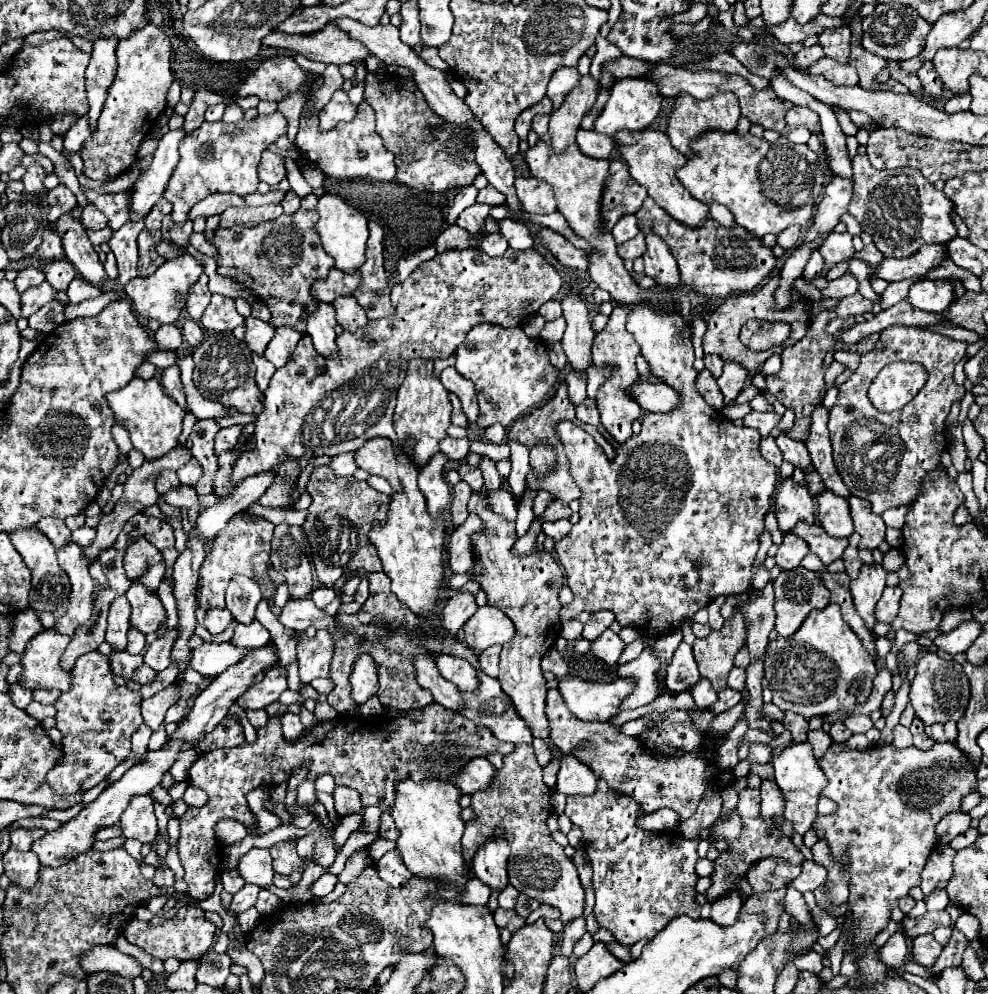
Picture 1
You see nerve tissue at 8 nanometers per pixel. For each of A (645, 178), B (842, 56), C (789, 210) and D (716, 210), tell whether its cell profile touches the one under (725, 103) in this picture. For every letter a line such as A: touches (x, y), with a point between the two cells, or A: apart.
A: touches (674, 146)
B: apart
C: touches (705, 131)
D: apart

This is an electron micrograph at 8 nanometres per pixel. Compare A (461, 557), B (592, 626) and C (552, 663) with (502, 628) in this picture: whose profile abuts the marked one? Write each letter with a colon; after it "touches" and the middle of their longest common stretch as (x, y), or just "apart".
A: apart
B: apart
C: apart

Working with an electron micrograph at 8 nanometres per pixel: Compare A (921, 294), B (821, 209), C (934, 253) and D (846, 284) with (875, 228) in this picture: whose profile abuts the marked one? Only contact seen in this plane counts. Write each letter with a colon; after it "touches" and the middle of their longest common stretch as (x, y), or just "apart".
A: apart
B: touches (851, 195)
C: touches (916, 252)
D: apart

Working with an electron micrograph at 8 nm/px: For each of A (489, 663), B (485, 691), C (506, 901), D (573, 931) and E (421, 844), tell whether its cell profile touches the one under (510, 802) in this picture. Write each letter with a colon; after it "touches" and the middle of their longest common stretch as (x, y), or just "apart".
A: apart
B: touches (524, 743)
C: touches (514, 887)
D: touches (574, 918)
E: touches (461, 848)

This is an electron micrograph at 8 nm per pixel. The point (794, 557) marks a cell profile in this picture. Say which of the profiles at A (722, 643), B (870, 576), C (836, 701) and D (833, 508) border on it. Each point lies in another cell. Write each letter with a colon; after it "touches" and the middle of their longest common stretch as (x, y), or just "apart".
A: apart
B: apart
C: apart
D: apart

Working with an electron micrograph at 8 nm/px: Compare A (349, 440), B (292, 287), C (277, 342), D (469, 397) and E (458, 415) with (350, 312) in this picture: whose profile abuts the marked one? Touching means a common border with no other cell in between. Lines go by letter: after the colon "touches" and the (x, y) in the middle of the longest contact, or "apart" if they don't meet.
A: touches (357, 329)
B: apart
C: apart
D: apart
E: apart

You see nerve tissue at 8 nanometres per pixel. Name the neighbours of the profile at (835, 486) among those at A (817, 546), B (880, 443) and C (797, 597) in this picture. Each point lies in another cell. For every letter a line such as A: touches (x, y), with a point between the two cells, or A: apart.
A: apart
B: touches (832, 456)
C: apart

